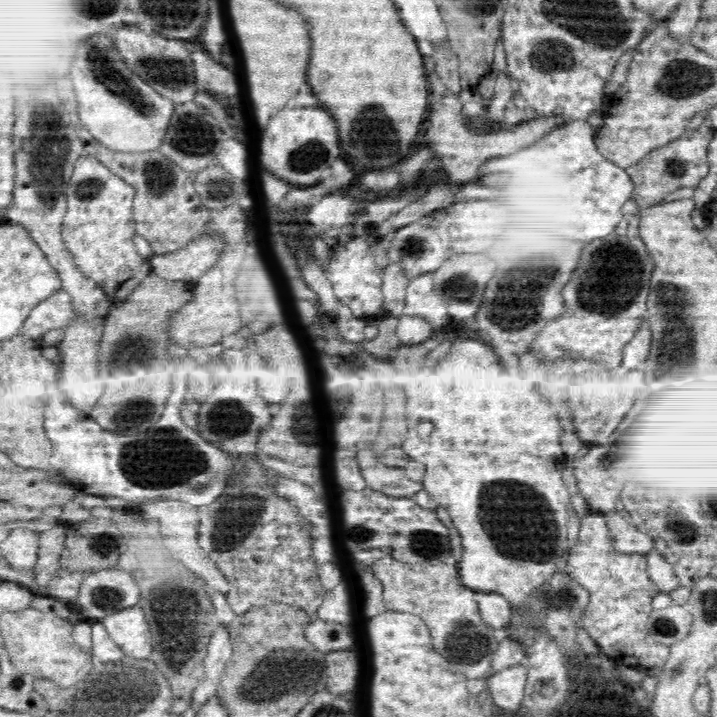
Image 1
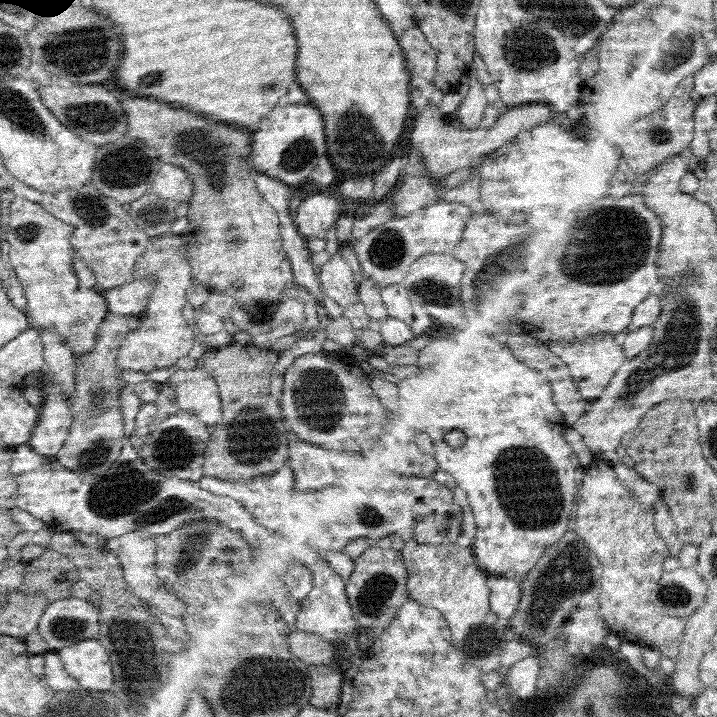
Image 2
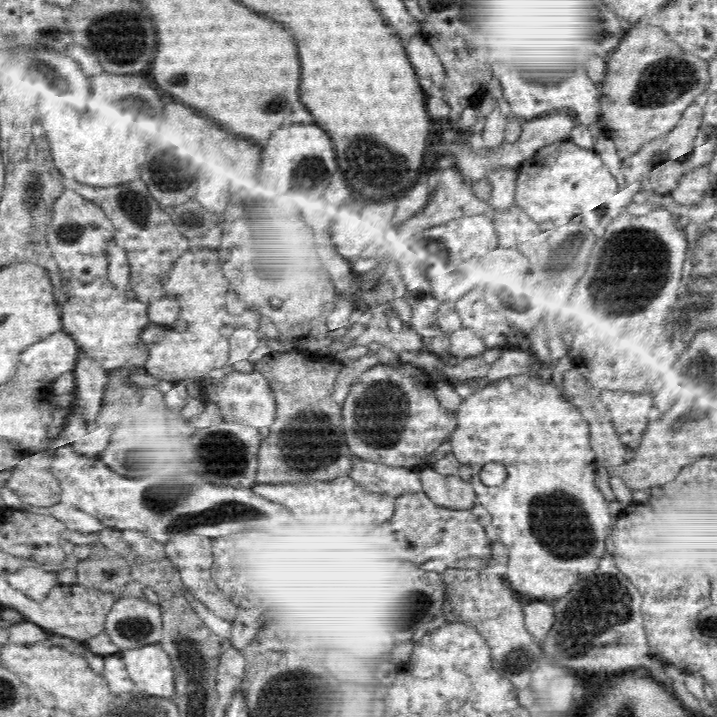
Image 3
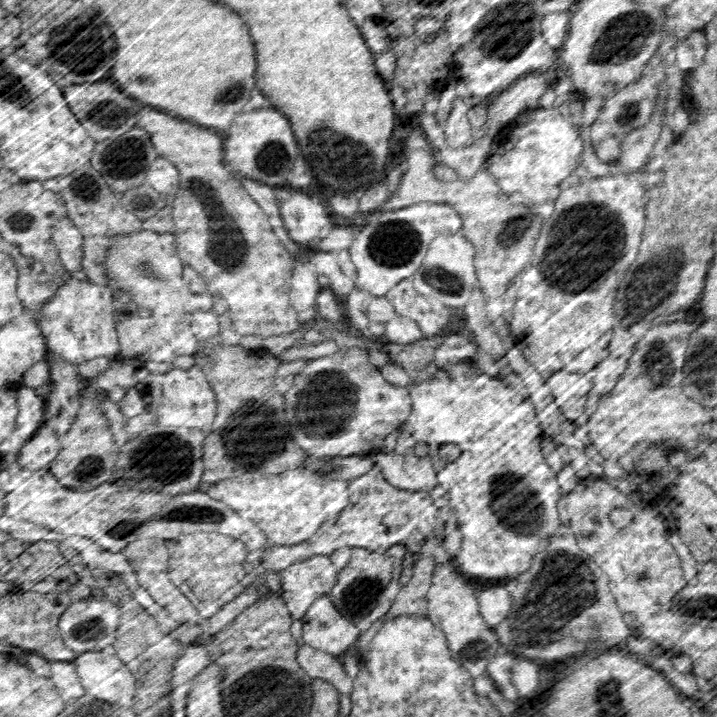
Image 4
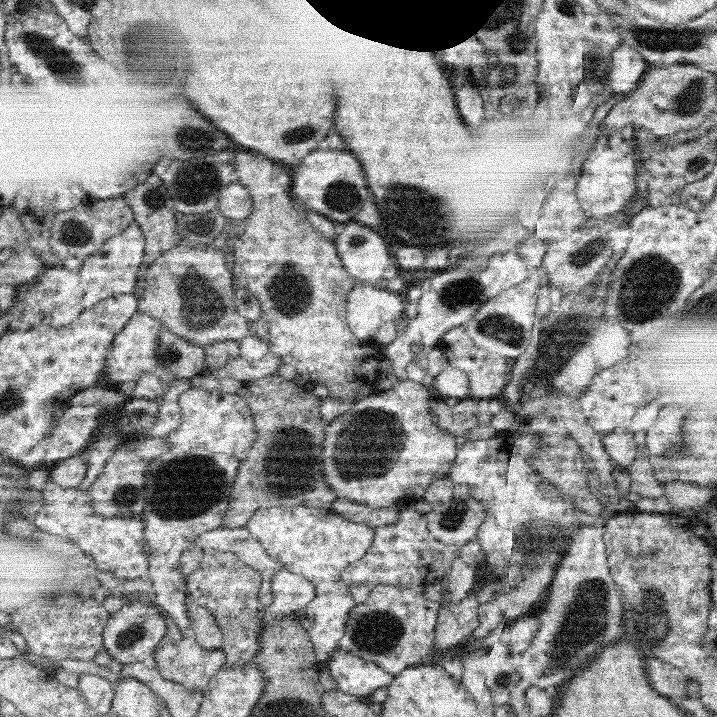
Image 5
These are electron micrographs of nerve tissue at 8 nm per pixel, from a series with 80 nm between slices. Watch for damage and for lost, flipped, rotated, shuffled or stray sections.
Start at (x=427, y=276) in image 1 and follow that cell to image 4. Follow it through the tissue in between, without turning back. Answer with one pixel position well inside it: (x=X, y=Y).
(x=432, y=315)

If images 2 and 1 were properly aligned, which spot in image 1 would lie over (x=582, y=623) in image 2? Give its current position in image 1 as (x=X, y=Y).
(x=570, y=642)

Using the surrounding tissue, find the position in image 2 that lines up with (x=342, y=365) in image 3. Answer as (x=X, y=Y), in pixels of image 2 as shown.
(x=278, y=353)

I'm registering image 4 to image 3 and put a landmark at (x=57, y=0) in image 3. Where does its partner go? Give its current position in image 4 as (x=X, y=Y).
(x=18, y=16)

